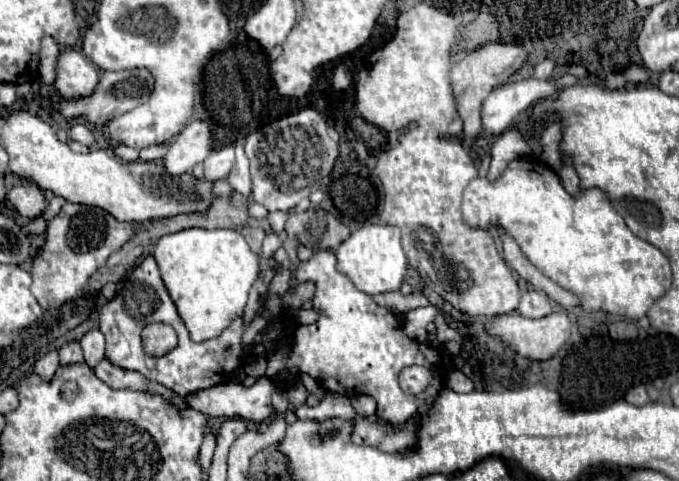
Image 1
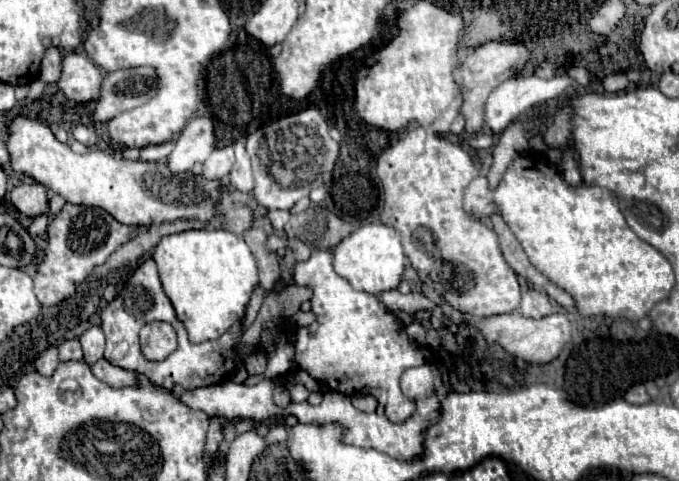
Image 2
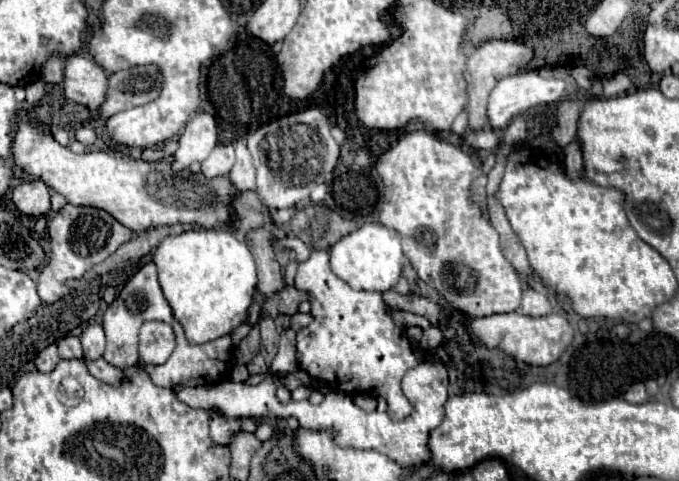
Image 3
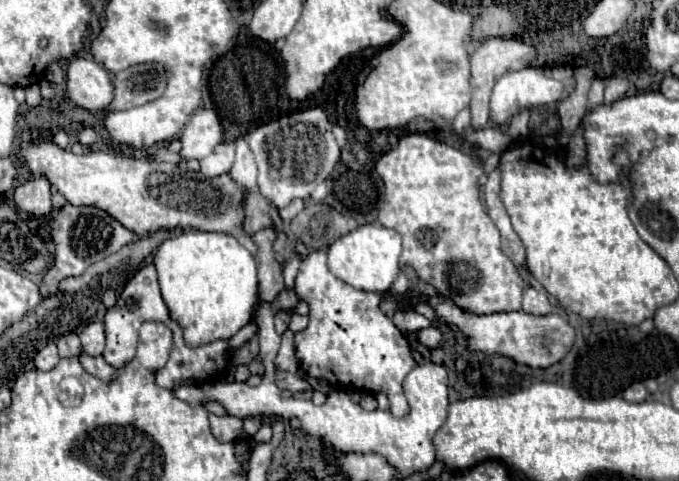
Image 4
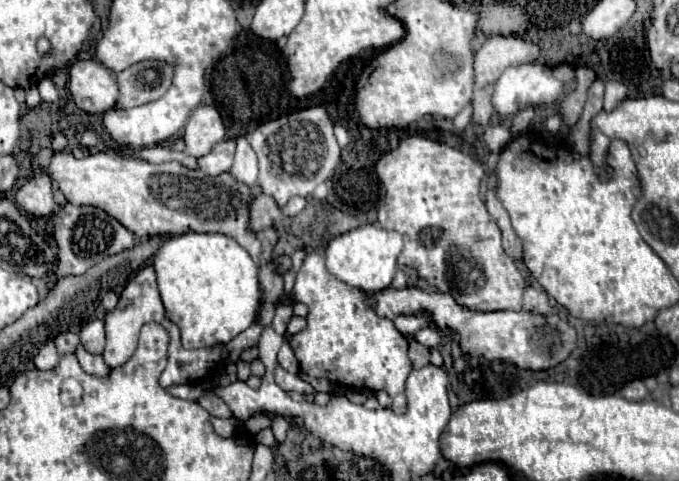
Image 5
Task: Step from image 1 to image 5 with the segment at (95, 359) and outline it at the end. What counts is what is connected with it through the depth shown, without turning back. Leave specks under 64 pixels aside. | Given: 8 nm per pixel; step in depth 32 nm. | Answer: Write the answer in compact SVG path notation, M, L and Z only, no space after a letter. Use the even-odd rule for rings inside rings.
M94 320L86 324L80 332L80 342L90 350L92 354L102 354L104 352L104 322Z

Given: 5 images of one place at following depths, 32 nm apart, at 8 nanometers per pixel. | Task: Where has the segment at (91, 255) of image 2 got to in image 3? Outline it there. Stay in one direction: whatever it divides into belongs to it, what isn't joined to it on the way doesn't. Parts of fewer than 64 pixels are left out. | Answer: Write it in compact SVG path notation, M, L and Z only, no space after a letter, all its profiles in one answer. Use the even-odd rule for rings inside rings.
M66 204L60 212L52 214L48 222L52 252L50 262L40 270L38 278L38 294L42 302L56 302L64 294L68 294L66 280L70 278L82 278L84 270L88 270L92 264L98 264L106 260L112 252L116 252L122 244L130 242L134 232L122 226L118 220L114 220L108 212L88 206L72 206Z

